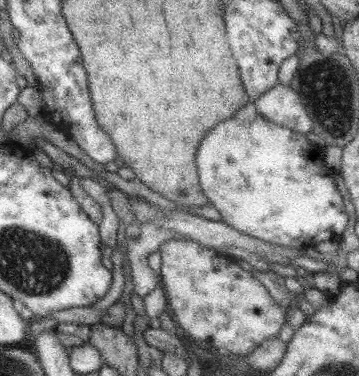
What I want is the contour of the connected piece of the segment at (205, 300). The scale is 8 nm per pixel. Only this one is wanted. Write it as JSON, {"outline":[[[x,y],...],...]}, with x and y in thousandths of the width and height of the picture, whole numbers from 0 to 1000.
{"outline":[[[468,638],[451,644],[437,662],[448,684],[448,710],[446,710],[446,734],[451,737],[448,753],[454,755],[457,779],[462,801],[468,803],[468,822],[479,822],[482,840],[479,848],[490,867],[501,875],[510,875],[513,886],[529,891],[529,896],[543,904],[574,907],[582,918],[591,918],[596,926],[624,928],[627,934],[641,934],[641,939],[663,939],[663,944],[694,941],[708,923],[721,912],[730,912],[735,902],[752,902],[752,896],[772,896],[780,870],[791,864],[791,819],[758,795],[758,787],[747,782],[747,771],[735,766],[724,747],[708,737],[694,723],[685,723],[680,715],[671,715],[655,689],[641,686],[635,678],[607,676],[593,660],[571,660],[560,652],[546,649],[535,638]]]}

